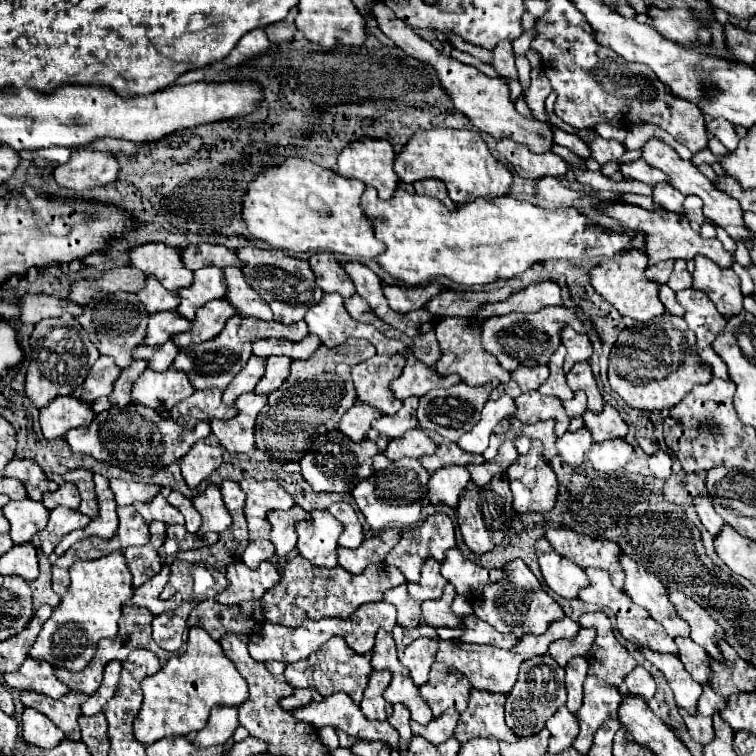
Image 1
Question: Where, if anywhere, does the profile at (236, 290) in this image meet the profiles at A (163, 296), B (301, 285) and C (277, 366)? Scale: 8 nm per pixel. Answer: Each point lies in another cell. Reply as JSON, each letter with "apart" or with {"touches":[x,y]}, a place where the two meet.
{"A":"apart","B":{"touches":[257,292]},"C":"apart"}

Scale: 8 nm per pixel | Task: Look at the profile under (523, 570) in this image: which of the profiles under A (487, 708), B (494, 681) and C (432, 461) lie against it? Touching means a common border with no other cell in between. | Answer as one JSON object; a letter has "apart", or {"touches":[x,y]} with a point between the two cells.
{"A":"apart","B":{"touches":[545,631]},"C":"apart"}

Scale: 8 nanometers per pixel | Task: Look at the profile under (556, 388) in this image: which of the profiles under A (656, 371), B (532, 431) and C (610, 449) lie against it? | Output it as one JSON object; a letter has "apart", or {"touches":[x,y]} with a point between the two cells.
{"A":"apart","B":"apart","C":"apart"}

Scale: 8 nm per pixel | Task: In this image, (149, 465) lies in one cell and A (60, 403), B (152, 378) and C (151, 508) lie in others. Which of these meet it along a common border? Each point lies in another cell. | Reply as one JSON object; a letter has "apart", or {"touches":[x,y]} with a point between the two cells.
{"A":{"touches":[80,426]},"B":{"touches":[144,405]},"C":"apart"}

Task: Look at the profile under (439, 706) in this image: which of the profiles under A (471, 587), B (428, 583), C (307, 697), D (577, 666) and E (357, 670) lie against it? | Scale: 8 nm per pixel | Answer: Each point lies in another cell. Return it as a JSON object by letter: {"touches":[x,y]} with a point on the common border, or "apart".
{"A":"apart","B":"apart","C":"apart","D":"apart","E":"apart"}

